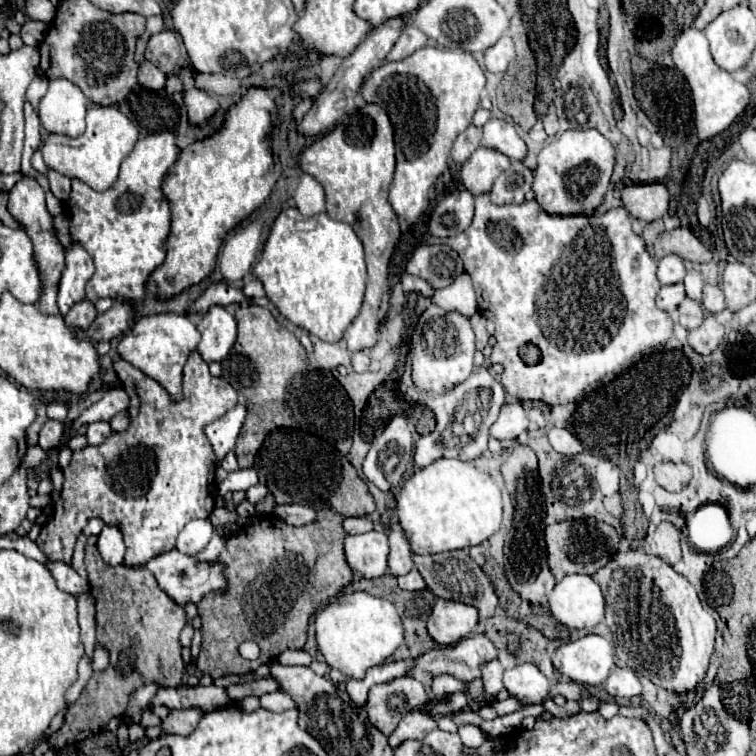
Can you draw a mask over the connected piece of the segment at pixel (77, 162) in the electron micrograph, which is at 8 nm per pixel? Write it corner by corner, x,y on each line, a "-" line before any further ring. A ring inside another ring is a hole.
93,104
87,110
87,130
81,136
71,138
63,134
49,134
47,142
41,146
41,152
45,164
51,170
57,170
67,178
79,178
93,190
107,190
117,180
121,160
133,150
137,136
139,132
135,124
121,114
117,106

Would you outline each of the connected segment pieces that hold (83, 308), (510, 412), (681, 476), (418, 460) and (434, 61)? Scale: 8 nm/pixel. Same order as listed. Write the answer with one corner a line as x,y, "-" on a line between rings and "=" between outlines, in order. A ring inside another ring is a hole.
81,300
69,310
69,314
65,316
65,322
67,322
67,326
71,326
71,330
87,330
91,326
91,322
95,320
95,316
97,316
97,312
95,312
93,302
=
521,402
505,404
499,412
497,422
491,426
491,436
497,440
515,440
529,426
529,418
=
661,462
661,464
655,464
655,478
665,490
679,492
681,488
685,488
689,484
691,468
687,464
=
485,366
477,368
477,372
471,374
463,384
441,394
437,400
427,398
425,406
435,414
437,428
431,434
421,436
419,442
415,444
415,468
429,466
439,456
473,460
479,454
483,454
483,450
487,450
489,424
495,420
495,410
501,408
503,404
505,404
505,390
501,382
497,382
497,378
-
457,410
459,410
459,422
457,422
=
437,46
419,48
399,62
385,62
365,78
363,100
383,106
397,132
397,168
389,188
389,204
409,224
415,224
427,210
429,190
441,176
457,134
471,124
483,88
485,74
471,52

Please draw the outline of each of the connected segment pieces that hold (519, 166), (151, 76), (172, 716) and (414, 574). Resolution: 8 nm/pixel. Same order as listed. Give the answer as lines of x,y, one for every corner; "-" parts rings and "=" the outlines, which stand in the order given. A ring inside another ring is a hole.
511,162
511,166
495,180
491,188
491,202
493,204
511,204
523,202
525,192
529,190
531,170
523,162
=
143,62
139,66
139,84
147,90
161,90
165,86
165,74
157,70
151,62
=
187,708
187,710
171,710
167,718
161,720
161,728
165,734
179,734
179,736
189,736
195,726
199,724
203,716
203,710
199,708
=
411,570
405,576
397,576
397,580
399,580
399,588
403,590
423,590
425,588
425,580
421,578
417,570

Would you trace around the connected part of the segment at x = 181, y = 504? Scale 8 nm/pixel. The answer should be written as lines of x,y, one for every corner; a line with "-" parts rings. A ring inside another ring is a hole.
193,352
185,364
181,402
171,402
167,392
155,380
147,378
143,372
133,368
123,358
117,358
113,362
113,368
123,384
123,390
129,396
127,412
131,416
131,422
127,430
113,432
111,438
107,438
107,442
73,452
71,464
63,470
63,490
59,500
55,500
53,504
53,518
41,528
41,534
37,538
39,548
53,562
71,564
77,536
82,533
90,519
101,518
105,520
105,524
119,526
125,542
125,564
143,566
153,556
173,550
177,534
189,520
209,518
209,514
213,512
217,496
215,470
219,468
219,462
211,442
205,436
205,426
221,418
227,410
231,410
237,404
235,388
227,380
211,376
207,364
197,352

